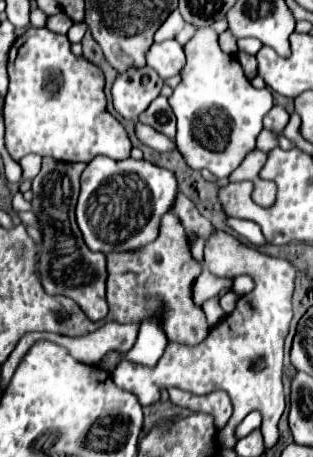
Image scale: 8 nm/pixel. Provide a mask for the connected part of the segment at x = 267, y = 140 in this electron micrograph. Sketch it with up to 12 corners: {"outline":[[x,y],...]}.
{"outline":[[263,130],[257,136],[257,150],[269,152],[277,146],[277,134]]}

